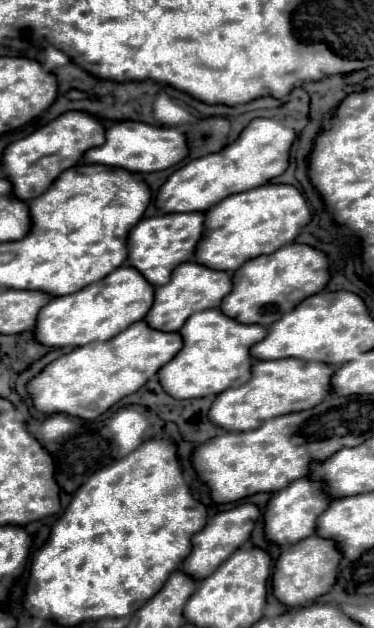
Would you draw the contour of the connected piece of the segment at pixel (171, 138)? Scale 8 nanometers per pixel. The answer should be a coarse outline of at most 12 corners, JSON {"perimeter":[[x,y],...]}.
{"perimeter":[[122,121],[84,161],[152,173],[190,153],[176,127]]}

